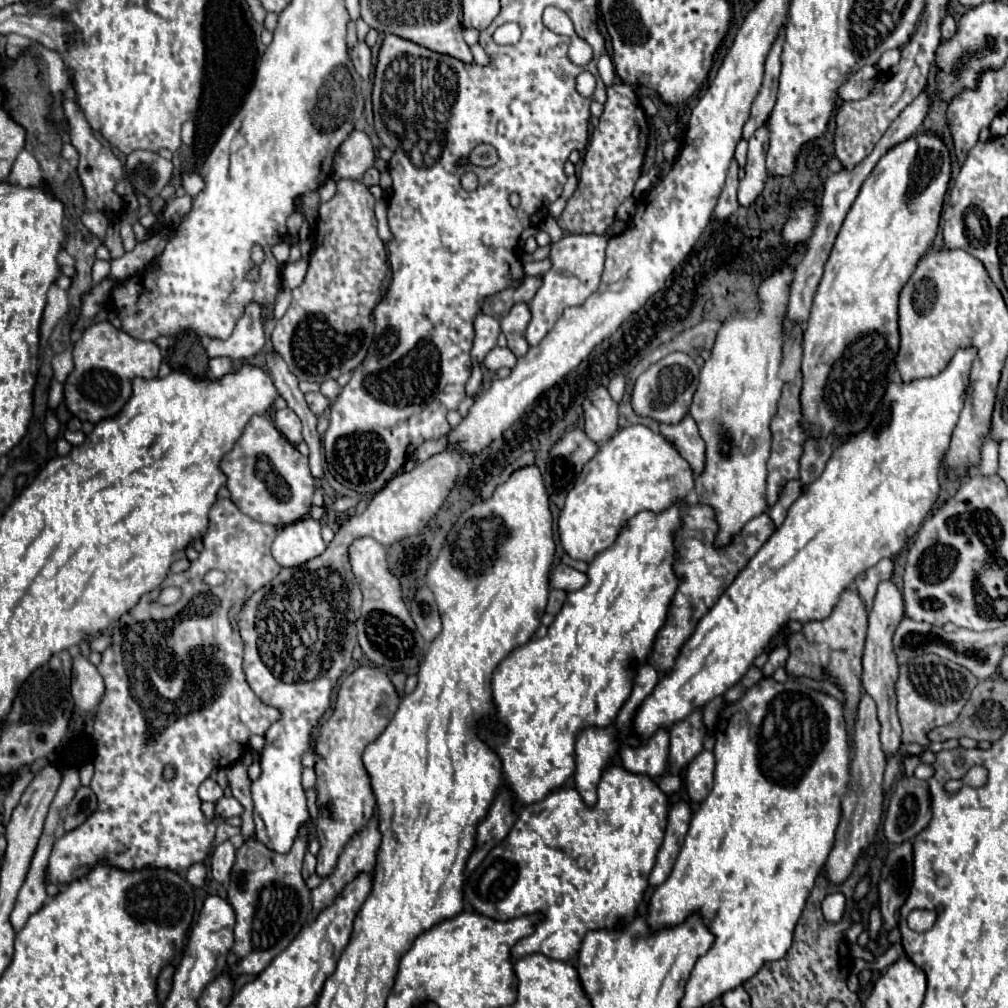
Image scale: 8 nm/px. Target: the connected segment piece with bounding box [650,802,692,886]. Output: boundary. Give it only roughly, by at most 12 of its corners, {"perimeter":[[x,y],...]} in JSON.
{"perimeter":[[686,802],[670,808],[668,828],[650,884],[668,878],[684,844],[692,810]]}

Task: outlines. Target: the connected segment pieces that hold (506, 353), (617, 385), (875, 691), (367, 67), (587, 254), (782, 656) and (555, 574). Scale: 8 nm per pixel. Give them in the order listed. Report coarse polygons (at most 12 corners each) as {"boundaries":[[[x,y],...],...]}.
{"boundaries":[[[492,348],[484,366],[490,372],[514,368],[516,356],[510,348]],[[616,376],[608,384],[612,400],[622,402],[626,378]],[[884,580],[868,616],[864,690],[878,706],[880,740],[900,748],[898,664],[892,634],[902,592]],[[364,42],[352,50],[356,72],[364,80],[372,72],[372,54]],[[566,234],[528,304],[536,346],[596,292],[606,234]],[[776,646],[762,668],[764,676],[772,676],[776,668],[786,664],[788,648]],[[566,564],[550,574],[554,588],[572,592],[588,584],[588,576]]]}

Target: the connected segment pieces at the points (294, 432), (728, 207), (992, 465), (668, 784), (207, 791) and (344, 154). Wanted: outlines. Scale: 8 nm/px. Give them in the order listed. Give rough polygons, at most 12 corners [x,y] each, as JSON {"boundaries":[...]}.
{"boundaries":[[[276,410],[276,428],[294,444],[302,442],[300,418],[290,410]],[[732,160],[714,210],[728,218],[738,210],[738,162]],[[998,442],[982,444],[978,470],[984,476],[998,470]],[[662,776],[658,786],[666,794],[680,790],[680,776]],[[206,778],[200,784],[200,798],[216,802],[224,790]],[[352,130],[334,156],[332,178],[360,180],[374,164],[366,132]]]}

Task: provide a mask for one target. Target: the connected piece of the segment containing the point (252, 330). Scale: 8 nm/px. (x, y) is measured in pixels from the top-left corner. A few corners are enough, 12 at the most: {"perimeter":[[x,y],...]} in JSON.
{"perimeter":[[250,302],[228,340],[210,340],[208,356],[248,360],[264,348],[262,308]]}

